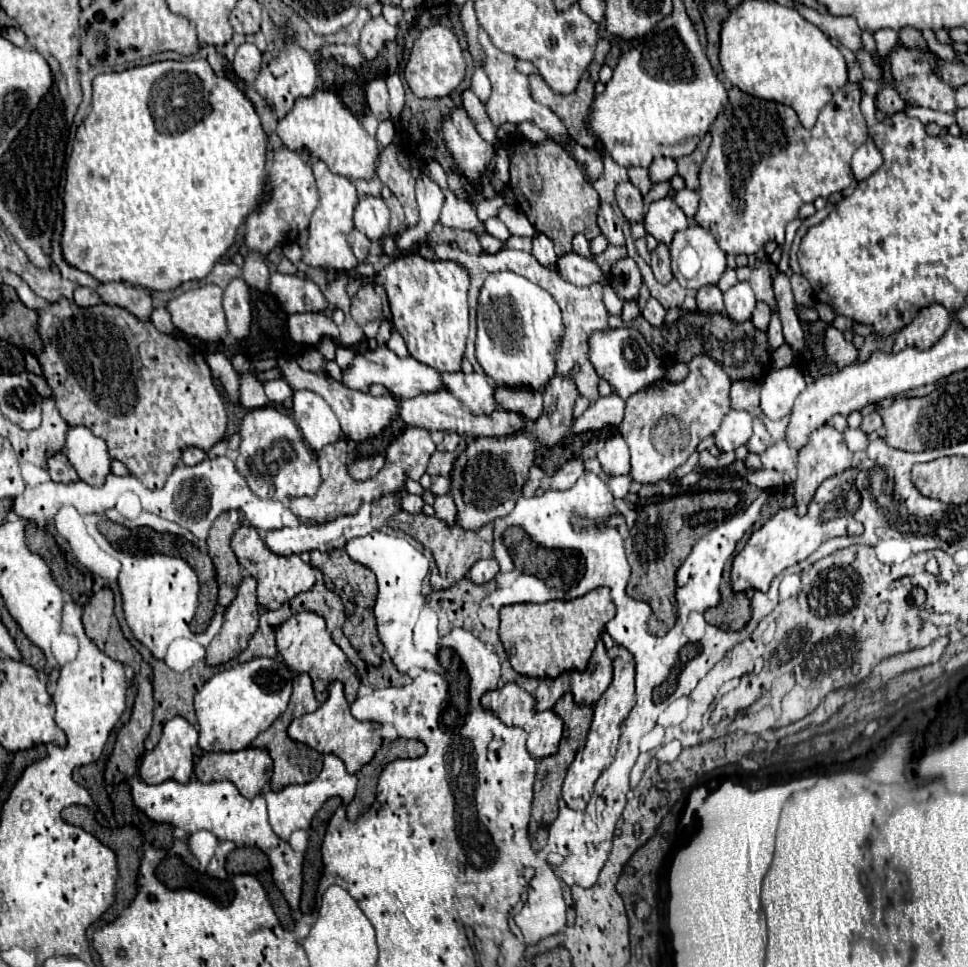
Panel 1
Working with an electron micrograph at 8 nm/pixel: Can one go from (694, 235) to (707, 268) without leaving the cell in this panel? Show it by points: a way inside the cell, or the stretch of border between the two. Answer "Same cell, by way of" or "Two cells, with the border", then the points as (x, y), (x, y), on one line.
Same cell, by way of (703, 253)

